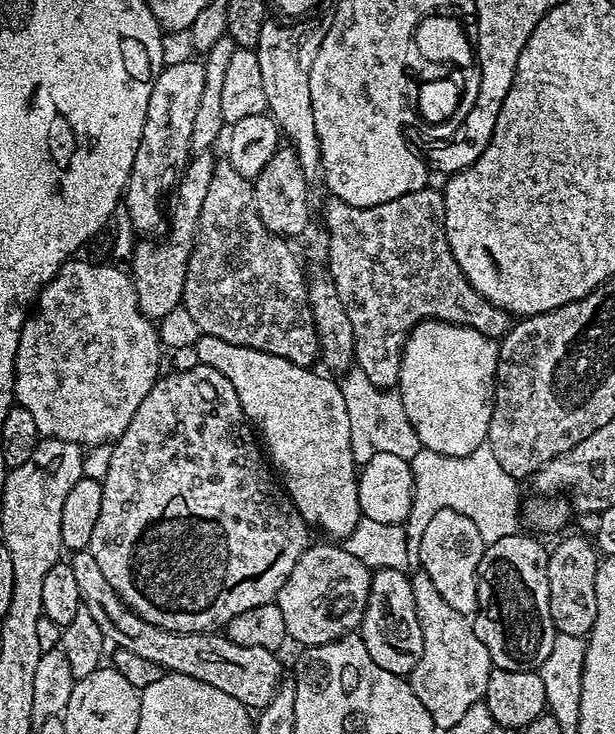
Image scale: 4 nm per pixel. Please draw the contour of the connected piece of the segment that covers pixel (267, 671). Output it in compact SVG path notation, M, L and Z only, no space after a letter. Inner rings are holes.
M76 550L71 553L70 563L74 570L81 605L90 610L98 630L102 630L105 641L109 645L131 650L134 654L154 662L165 672L186 674L190 678L198 678L198 682L206 682L206 686L214 686L222 690L222 694L230 694L230 698L238 698L250 710L266 707L270 698L282 683L280 677L280 660L275 651L262 646L238 646L238 642L228 639L224 634L207 632L171 632L165 628L154 626L154 622L146 622L124 599L116 593L114 586L106 582L98 562L94 562L94 554L87 550Z

